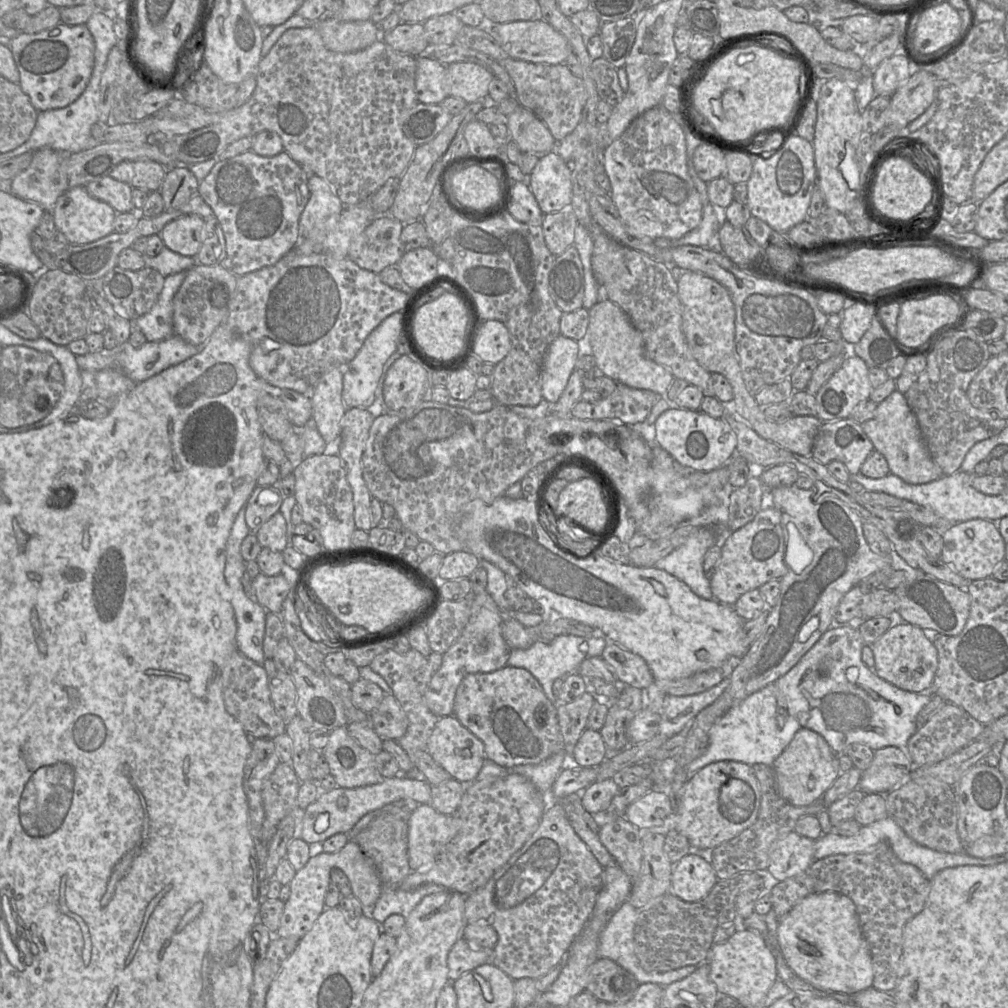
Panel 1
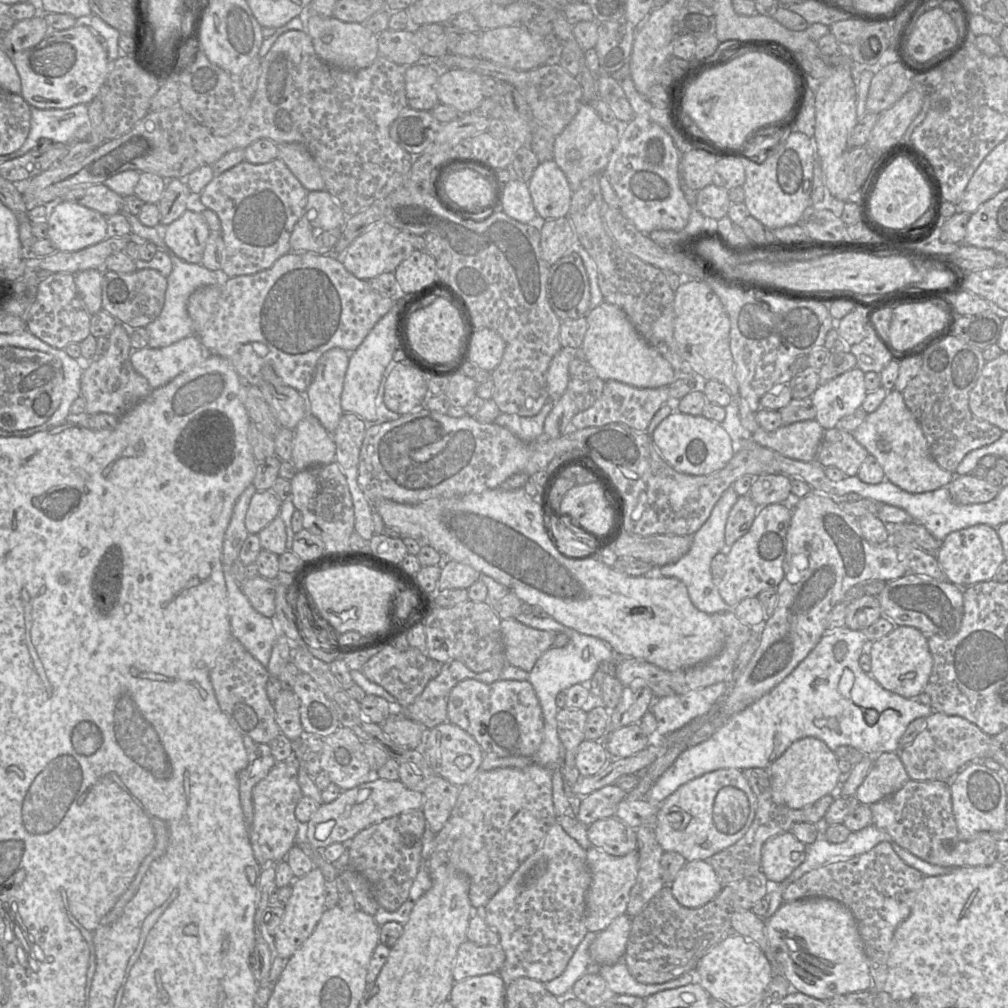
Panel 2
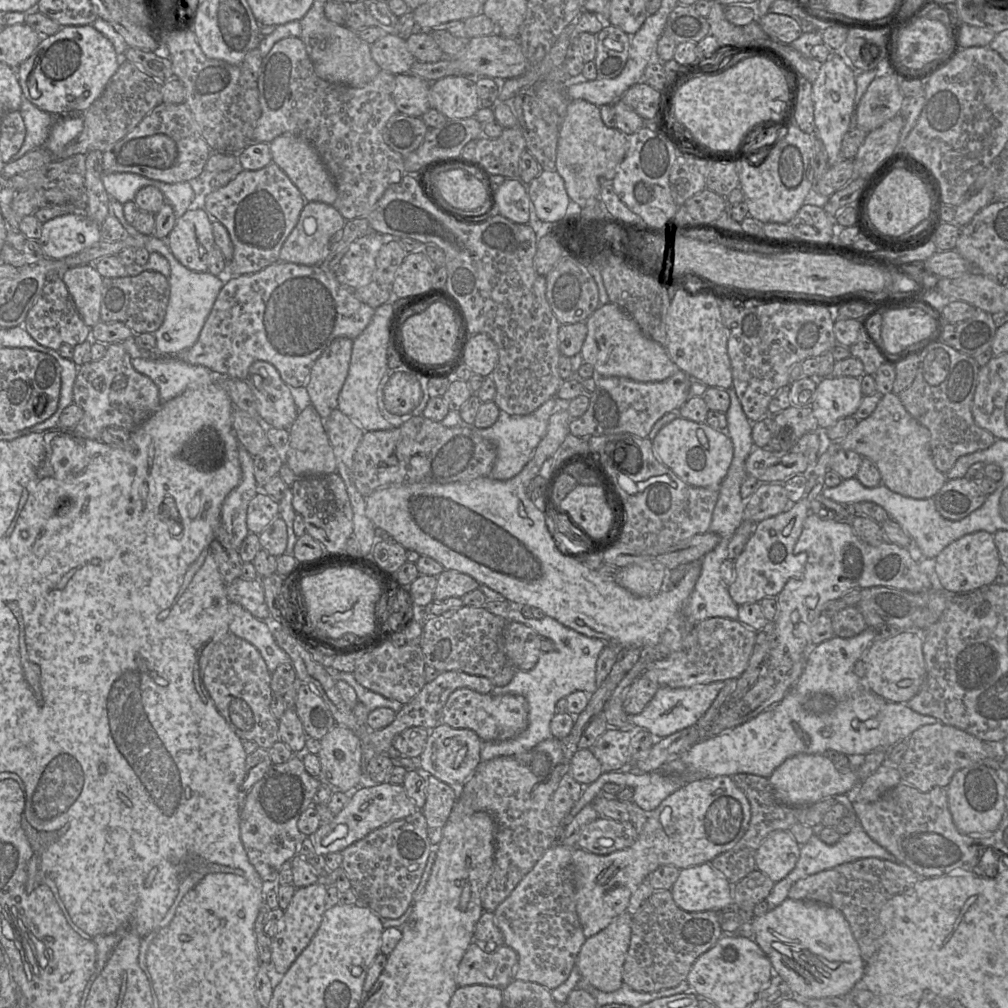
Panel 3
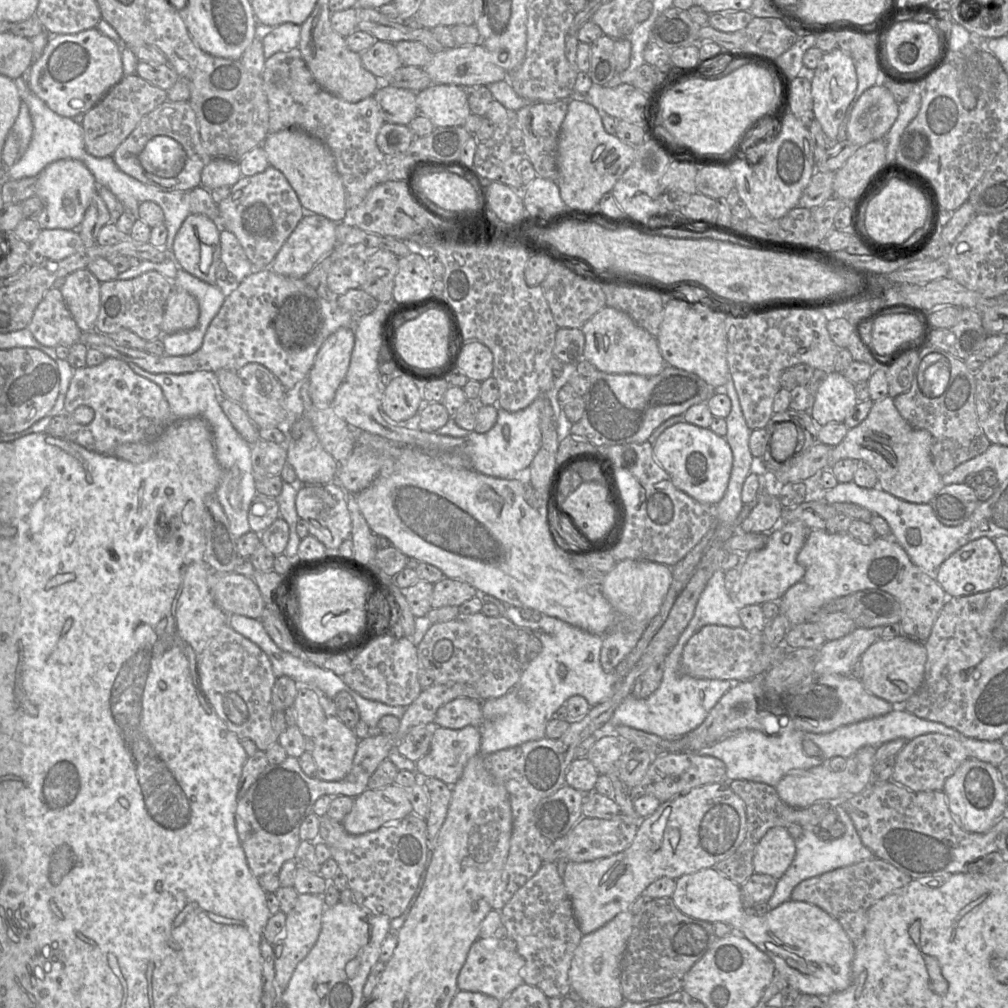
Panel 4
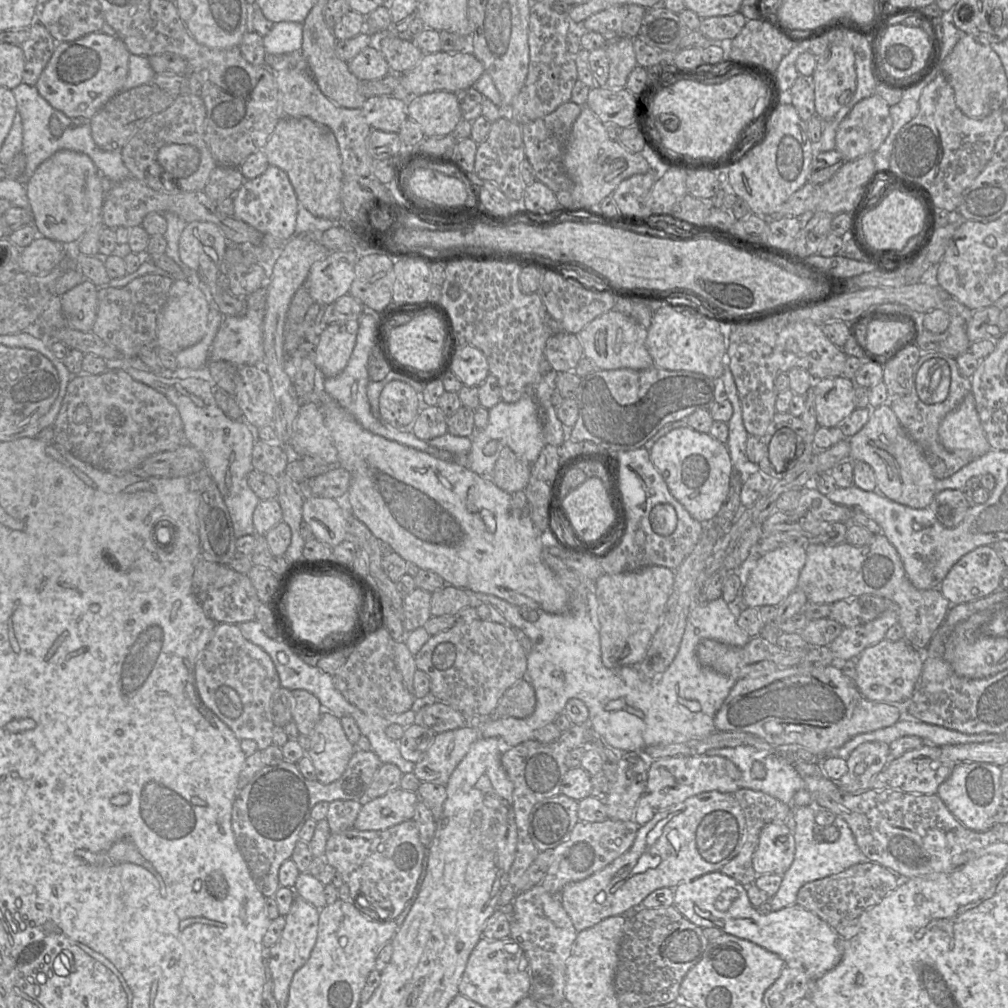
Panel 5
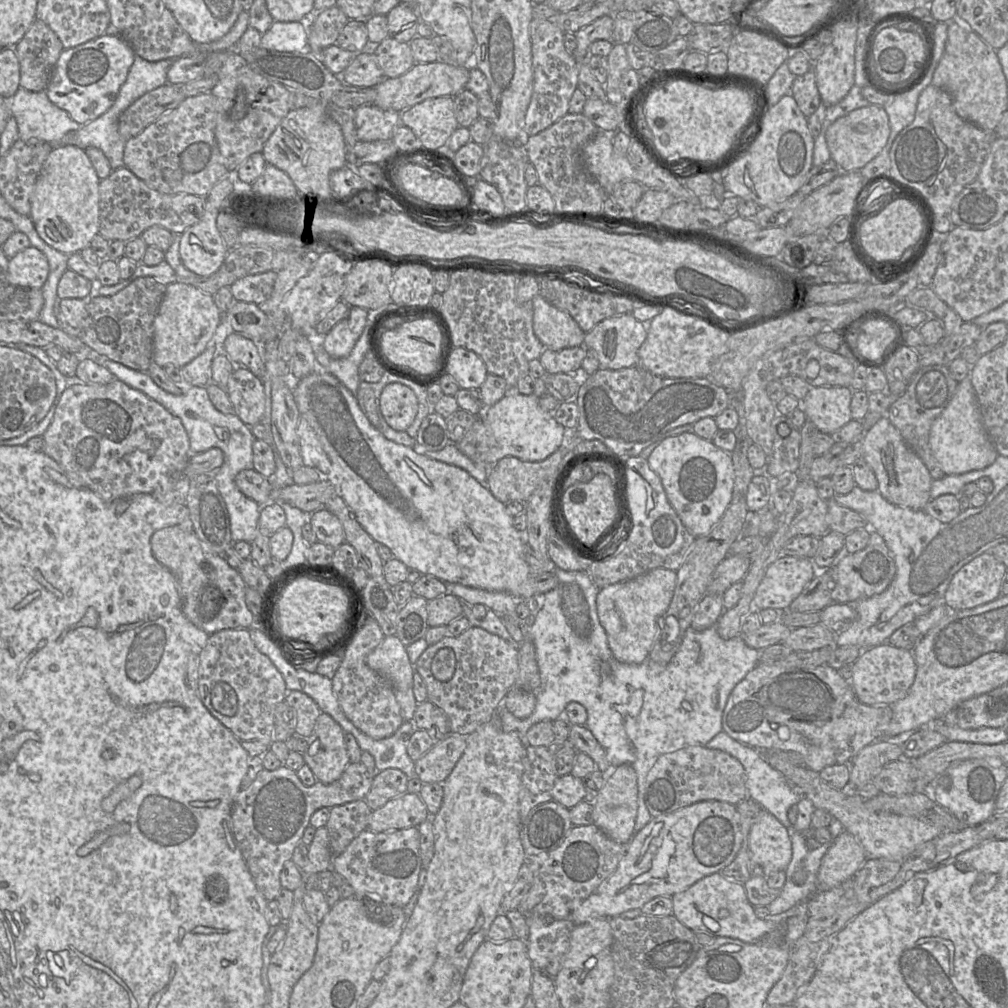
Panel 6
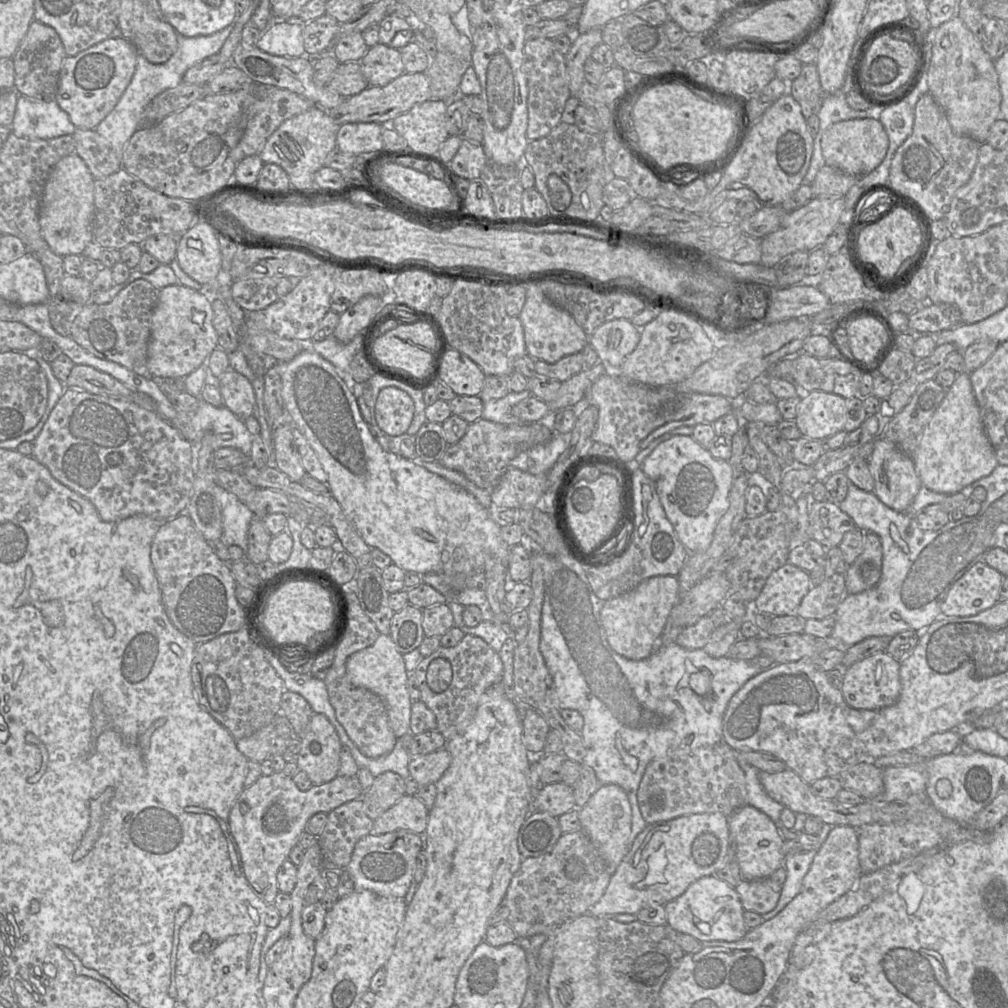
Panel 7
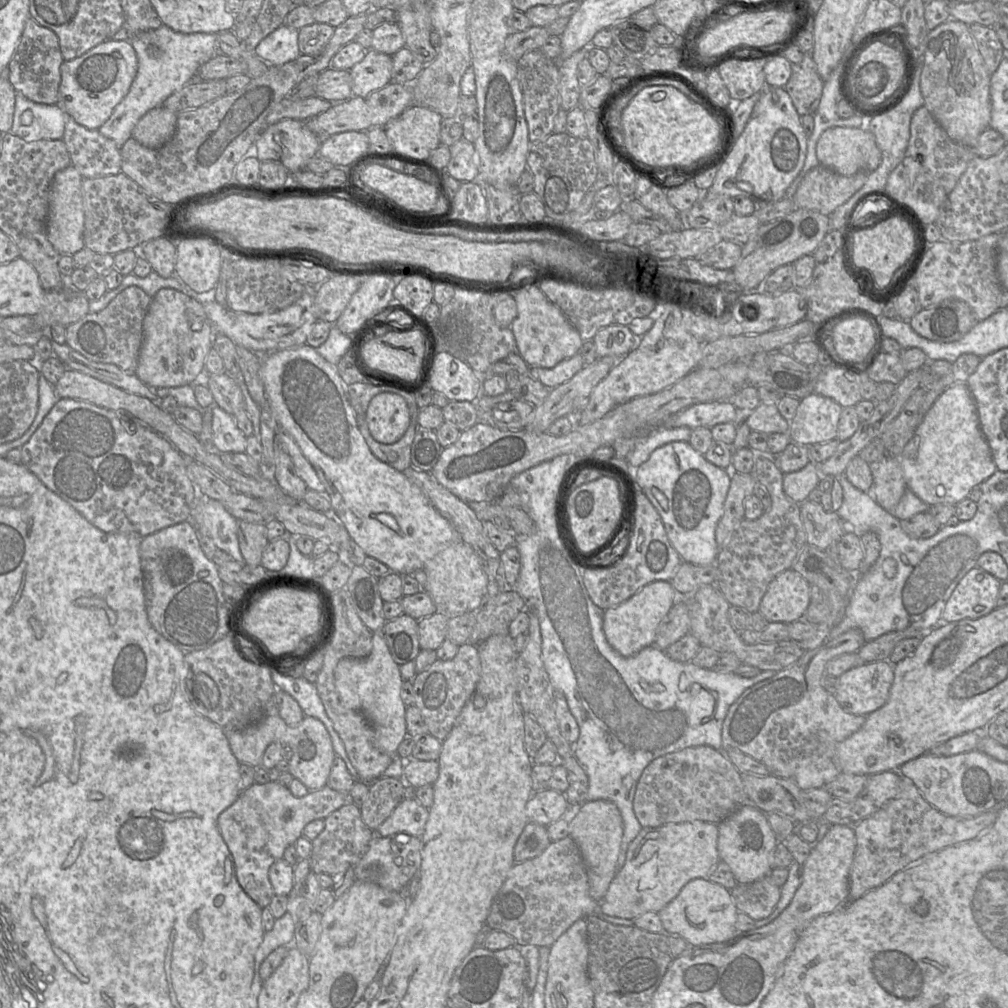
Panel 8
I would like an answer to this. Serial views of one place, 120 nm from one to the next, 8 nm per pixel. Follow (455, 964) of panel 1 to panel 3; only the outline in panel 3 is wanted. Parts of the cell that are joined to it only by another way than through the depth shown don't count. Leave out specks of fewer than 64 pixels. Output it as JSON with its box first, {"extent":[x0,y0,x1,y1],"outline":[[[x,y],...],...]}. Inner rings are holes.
{"extent":[457,941,518,988],"outline":[[[472,941],[460,961],[457,973],[458,986],[473,984],[505,988],[514,978],[518,955],[503,944],[493,950]]]}

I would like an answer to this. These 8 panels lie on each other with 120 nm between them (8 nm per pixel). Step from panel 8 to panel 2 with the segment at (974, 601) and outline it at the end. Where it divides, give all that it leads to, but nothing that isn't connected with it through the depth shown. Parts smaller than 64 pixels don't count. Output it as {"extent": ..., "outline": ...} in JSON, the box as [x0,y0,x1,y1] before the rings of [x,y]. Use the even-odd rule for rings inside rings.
{"extent":[936,524,1005,587],"outline":[[[977,524],[948,534],[940,543],[936,558],[945,574],[945,579],[958,587],[992,580],[1005,561],[997,528]]]}

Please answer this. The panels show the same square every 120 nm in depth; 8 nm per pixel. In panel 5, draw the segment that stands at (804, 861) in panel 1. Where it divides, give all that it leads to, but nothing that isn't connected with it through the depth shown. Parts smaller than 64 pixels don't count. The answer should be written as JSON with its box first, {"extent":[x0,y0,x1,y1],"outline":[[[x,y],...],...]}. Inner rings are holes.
{"extent":[752,822,795,876],"outline":[[[783,822],[767,824],[760,832],[758,845],[752,856],[752,867],[757,876],[783,875],[795,855],[793,833]]]}

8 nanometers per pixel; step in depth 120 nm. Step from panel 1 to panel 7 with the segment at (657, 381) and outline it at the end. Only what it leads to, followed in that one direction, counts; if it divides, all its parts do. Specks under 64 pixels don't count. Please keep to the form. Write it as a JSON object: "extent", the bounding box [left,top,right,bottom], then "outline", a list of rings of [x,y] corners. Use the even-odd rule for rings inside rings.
{"extent":[588,319,640,373],"outline":[[[614,319],[603,323],[588,337],[605,366],[606,373],[617,373],[625,358],[640,341],[640,329],[631,320]]]}

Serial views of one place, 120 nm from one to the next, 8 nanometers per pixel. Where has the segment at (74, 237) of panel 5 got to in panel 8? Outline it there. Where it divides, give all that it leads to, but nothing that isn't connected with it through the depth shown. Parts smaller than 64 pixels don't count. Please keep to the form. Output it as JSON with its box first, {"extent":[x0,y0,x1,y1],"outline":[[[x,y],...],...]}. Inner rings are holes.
{"extent":[47,165,85,256],"outline":[[[73,165],[58,171],[51,183],[47,219],[47,236],[53,247],[61,255],[73,256],[85,247],[84,207],[82,199],[82,175]]]}

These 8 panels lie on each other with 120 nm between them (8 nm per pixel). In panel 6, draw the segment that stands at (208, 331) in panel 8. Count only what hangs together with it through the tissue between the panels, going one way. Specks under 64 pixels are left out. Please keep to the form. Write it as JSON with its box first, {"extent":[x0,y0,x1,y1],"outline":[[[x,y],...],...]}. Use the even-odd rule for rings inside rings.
{"extent":[153,282,221,368],"outline":[[[183,282],[170,283],[154,320],[153,361],[163,368],[168,365],[182,368],[205,350],[220,322],[221,313],[215,305],[213,295]]]}

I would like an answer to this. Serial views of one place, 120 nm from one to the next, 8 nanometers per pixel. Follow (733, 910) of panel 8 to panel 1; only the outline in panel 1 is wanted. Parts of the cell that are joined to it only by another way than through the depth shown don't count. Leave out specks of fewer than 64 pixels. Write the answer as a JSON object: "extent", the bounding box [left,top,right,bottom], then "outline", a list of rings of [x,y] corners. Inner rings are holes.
{"extent":[672,850,872,995],"outline":[[[692,850],[674,865],[672,894],[685,902],[697,902],[709,894],[718,878],[707,854]],[[823,892],[801,899],[779,920],[777,941],[791,970],[819,990],[853,995],[872,986],[870,948],[862,934],[856,906],[844,894]]]}

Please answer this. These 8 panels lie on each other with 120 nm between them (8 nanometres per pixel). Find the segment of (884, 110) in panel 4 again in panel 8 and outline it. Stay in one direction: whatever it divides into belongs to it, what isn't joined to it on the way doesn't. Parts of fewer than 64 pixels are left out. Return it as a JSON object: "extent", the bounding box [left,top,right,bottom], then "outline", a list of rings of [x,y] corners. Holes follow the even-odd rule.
{"extent":[816,127,882,176],"outline":[[[851,127],[826,129],[817,142],[816,155],[822,166],[843,176],[870,173],[882,160],[872,132]]]}

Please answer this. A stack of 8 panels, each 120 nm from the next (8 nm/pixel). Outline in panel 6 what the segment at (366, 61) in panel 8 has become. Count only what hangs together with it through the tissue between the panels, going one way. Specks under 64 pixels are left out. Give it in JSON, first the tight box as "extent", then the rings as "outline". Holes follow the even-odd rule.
{"extent":[371,36,415,78],"outline":[[[391,36],[371,47],[385,78],[401,76],[415,64],[410,44]]]}

